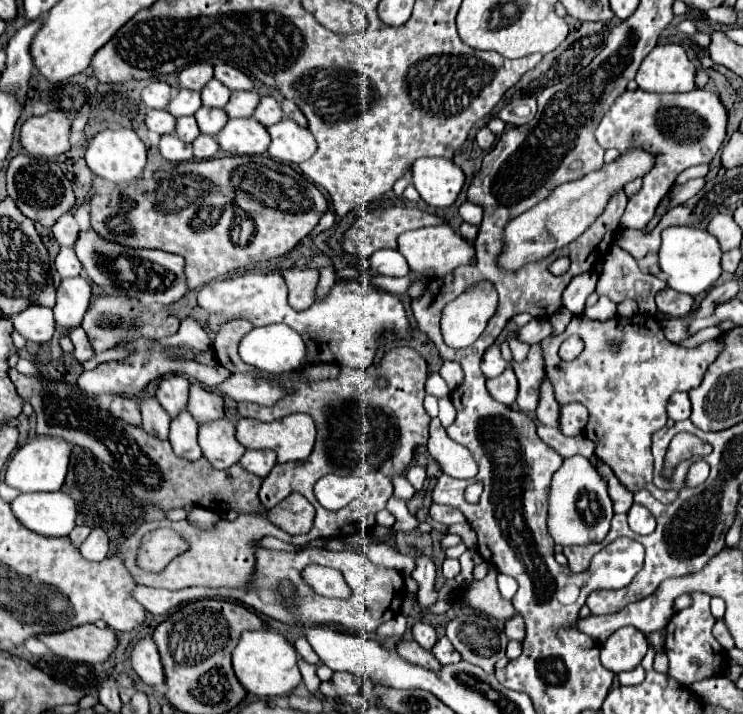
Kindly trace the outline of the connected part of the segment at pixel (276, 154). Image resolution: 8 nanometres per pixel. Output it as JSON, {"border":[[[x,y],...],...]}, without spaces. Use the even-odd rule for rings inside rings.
{"border":[[[284,117],[280,123],[268,127],[272,143],[268,153],[280,163],[296,163],[310,159],[316,153],[316,139],[308,127],[300,127],[296,121]]]}

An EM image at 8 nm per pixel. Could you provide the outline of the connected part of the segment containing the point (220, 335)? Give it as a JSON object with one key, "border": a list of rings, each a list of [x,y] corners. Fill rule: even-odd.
{"border":[[[240,319],[240,321],[228,321],[220,325],[220,331],[216,333],[214,353],[218,359],[222,359],[222,363],[230,365],[232,371],[256,371],[246,367],[246,363],[238,357],[238,343],[252,327],[254,327],[252,323]]]}

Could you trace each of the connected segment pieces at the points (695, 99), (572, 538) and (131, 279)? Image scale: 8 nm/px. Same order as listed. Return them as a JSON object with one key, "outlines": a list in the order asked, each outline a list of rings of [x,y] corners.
{"outlines":[[[[644,89],[638,91],[624,91],[616,103],[610,107],[610,111],[602,117],[598,129],[596,129],[596,139],[598,145],[604,149],[618,149],[618,151],[626,151],[628,147],[642,147],[650,153],[656,153],[656,165],[652,167],[652,171],[644,177],[644,185],[640,189],[638,195],[634,195],[628,201],[626,213],[622,215],[622,225],[630,227],[630,229],[644,229],[648,225],[648,221],[654,215],[654,209],[658,207],[660,199],[670,191],[674,179],[688,167],[694,165],[702,165],[702,163],[710,163],[712,157],[716,155],[716,151],[720,149],[720,145],[724,143],[726,137],[726,109],[722,107],[720,99],[716,93],[706,91],[706,89],[694,89],[688,93],[650,93]]],[[[582,455],[564,459],[554,473],[548,489],[548,533],[556,545],[588,545],[602,541],[610,529],[612,501],[608,497],[608,483],[598,469]]],[[[82,231],[74,243],[74,251],[90,277],[92,283],[102,287],[106,293],[118,293],[128,299],[138,299],[148,305],[170,305],[184,297],[186,293],[186,277],[184,277],[184,259],[174,253],[156,251],[156,249],[132,249],[120,243],[108,241],[96,231]]]]}

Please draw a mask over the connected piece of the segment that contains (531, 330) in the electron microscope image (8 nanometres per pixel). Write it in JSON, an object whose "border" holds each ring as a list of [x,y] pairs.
{"border":[[[532,319],[528,325],[520,327],[514,337],[516,337],[518,341],[522,341],[522,343],[536,345],[536,343],[540,343],[542,339],[546,339],[550,333],[552,333],[552,325],[550,325],[548,319]]]}

